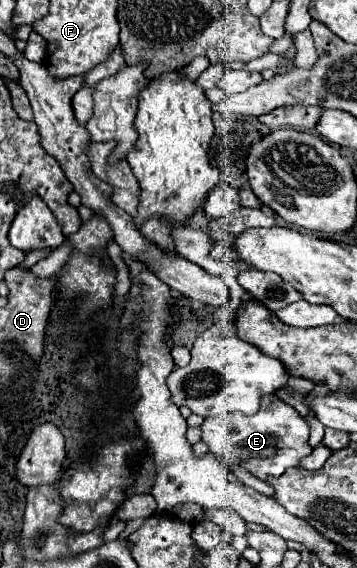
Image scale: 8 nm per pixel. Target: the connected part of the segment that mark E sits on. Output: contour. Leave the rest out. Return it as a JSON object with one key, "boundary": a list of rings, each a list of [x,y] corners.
{"boundary":[[[276,394],[264,396],[260,410],[254,416],[230,412],[216,418],[206,418],[200,424],[200,430],[200,440],[208,446],[208,452],[212,452],[222,462],[222,466],[226,466],[228,470],[240,466],[262,482],[266,482],[268,476],[282,476],[288,468],[296,466],[312,452],[308,444],[310,428],[306,420]]]}

